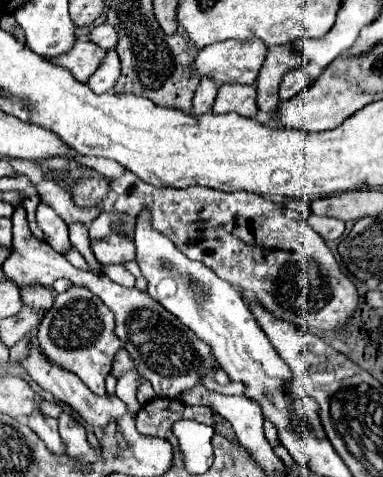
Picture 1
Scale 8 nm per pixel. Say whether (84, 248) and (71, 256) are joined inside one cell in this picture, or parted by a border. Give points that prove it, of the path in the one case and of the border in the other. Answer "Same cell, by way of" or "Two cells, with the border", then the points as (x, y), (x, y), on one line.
Two cells, with the border (71, 245), (74, 246), (82, 254), (82, 257), (84, 257), (84, 259), (86, 259), (86, 263), (90, 265), (90, 269), (100, 274)

